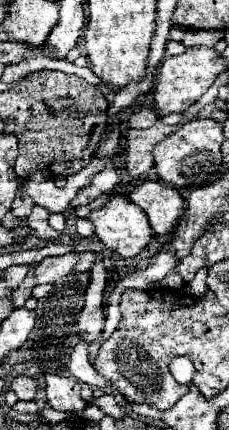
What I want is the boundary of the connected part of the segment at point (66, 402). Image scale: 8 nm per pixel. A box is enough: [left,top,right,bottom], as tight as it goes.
[46,374,86,412]

